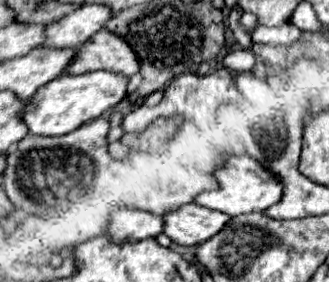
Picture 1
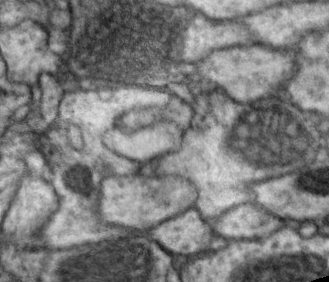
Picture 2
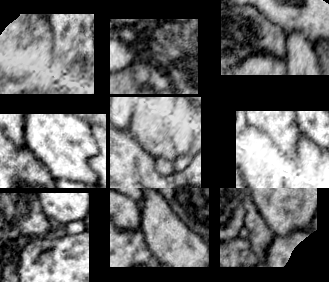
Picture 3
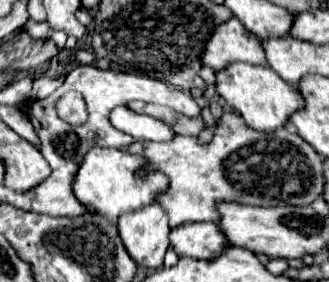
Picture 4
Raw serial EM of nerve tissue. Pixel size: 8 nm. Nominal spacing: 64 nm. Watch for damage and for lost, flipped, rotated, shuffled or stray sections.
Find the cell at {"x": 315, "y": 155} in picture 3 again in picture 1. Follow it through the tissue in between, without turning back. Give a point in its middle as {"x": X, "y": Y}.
{"x": 30, "y": 74}

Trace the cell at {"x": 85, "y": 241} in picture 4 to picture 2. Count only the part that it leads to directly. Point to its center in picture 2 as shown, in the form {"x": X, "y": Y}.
{"x": 122, "y": 281}

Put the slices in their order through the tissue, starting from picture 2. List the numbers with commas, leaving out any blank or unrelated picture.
2, 4, 1, 3

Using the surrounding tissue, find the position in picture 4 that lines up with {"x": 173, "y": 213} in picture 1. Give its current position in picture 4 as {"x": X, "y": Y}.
{"x": 160, "y": 220}

